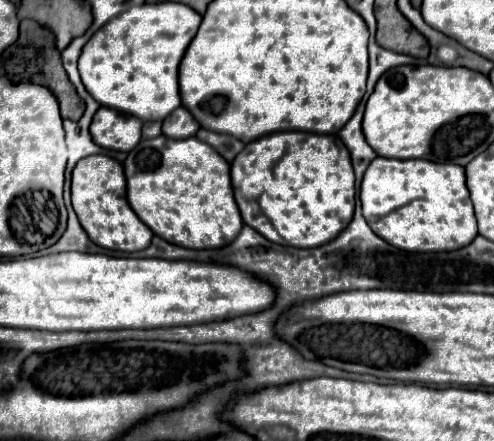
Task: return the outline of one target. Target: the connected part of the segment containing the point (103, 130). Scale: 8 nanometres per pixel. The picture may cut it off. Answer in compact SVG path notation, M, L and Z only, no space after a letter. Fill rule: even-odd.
M98 108L90 132L96 144L108 150L118 152L130 152L138 142L142 134L142 120L112 108Z

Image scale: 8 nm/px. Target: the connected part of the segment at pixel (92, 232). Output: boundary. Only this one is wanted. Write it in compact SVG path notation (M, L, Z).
M86 156L72 172L72 206L90 240L108 250L138 252L150 246L152 230L136 216L126 200L126 178L122 164L110 156Z

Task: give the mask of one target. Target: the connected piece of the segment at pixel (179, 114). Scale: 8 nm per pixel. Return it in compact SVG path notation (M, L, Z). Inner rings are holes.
M180 106L176 108L164 122L162 122L162 134L168 138L188 138L198 132L200 124L192 118L192 114Z

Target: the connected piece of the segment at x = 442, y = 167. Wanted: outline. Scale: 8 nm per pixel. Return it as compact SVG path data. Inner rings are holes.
M378 156L364 172L360 204L368 226L406 252L452 252L478 236L464 168L456 164Z

